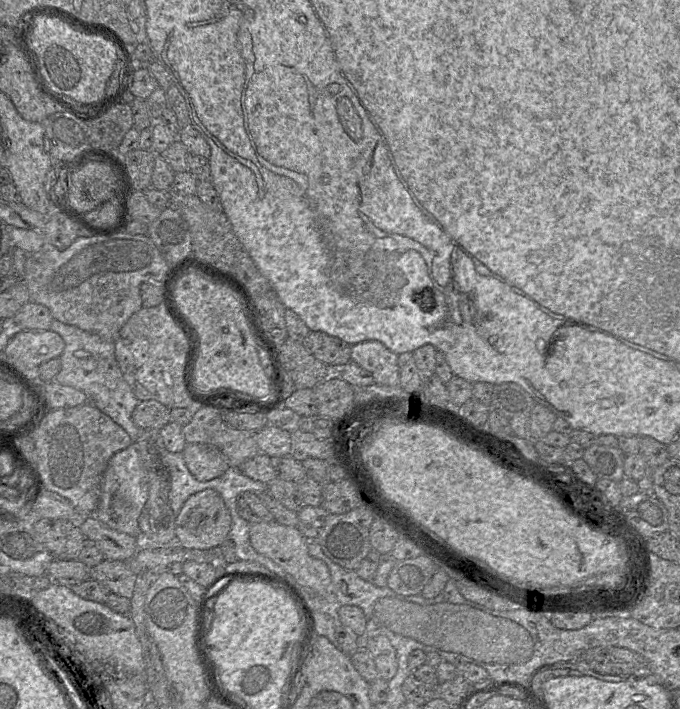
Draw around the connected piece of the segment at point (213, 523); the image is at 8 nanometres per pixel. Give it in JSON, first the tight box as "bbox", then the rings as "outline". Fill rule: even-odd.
{"bbox":[175,489,231,549],"outline":[[[205,489],[191,495],[183,504],[175,521],[176,543],[188,549],[217,549],[229,536],[231,515],[221,495]]]}

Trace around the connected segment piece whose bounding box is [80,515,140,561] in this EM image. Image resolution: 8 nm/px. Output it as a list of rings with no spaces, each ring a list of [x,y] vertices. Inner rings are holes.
[[[95,515],[87,517],[80,530],[86,539],[97,544],[109,560],[126,561],[140,548],[140,540],[137,537],[108,527]]]

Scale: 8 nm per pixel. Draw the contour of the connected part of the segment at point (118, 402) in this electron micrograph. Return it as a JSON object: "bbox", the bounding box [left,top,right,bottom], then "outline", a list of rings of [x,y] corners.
{"bbox":[49,319,141,443],"outline":[[[53,319],[49,329],[59,334],[64,341],[64,350],[59,356],[61,369],[54,380],[63,386],[82,391],[90,403],[127,432],[132,443],[136,442],[141,429],[133,422],[132,413],[139,401],[118,366],[114,342],[56,319]]]}

